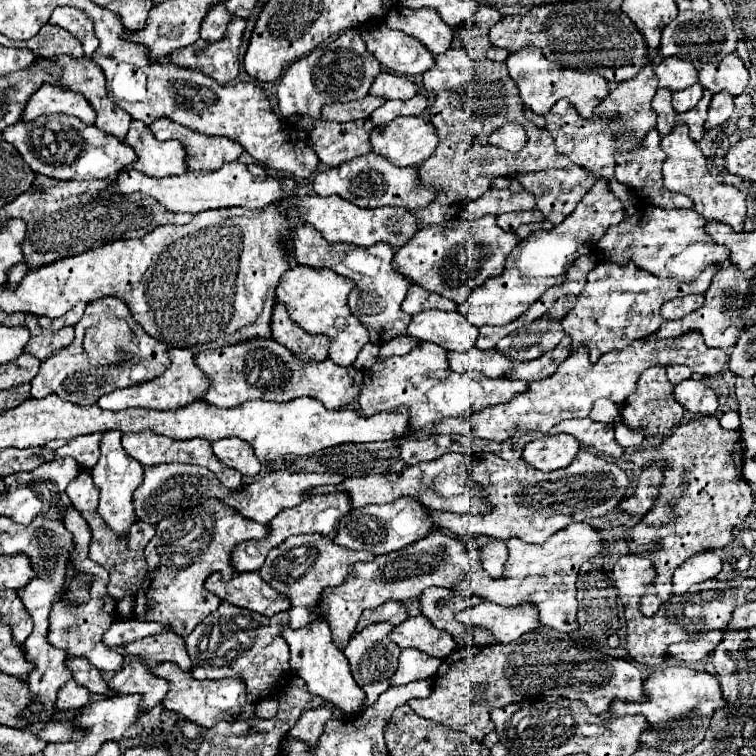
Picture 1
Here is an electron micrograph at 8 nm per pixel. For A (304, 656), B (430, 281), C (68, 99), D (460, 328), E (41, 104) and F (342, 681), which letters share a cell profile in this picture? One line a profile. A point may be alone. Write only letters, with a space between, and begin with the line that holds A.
A F
B
C E
D

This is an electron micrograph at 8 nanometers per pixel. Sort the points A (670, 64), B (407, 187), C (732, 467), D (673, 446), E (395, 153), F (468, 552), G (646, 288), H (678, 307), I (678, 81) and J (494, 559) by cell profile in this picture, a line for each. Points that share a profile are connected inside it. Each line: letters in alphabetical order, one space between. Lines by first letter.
A I
B
C D
E
F
G
H
J

